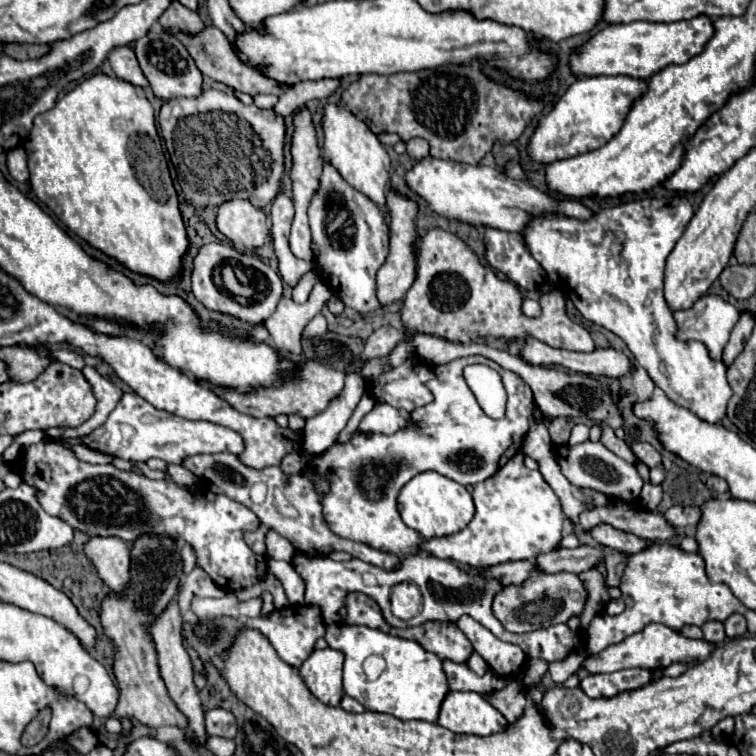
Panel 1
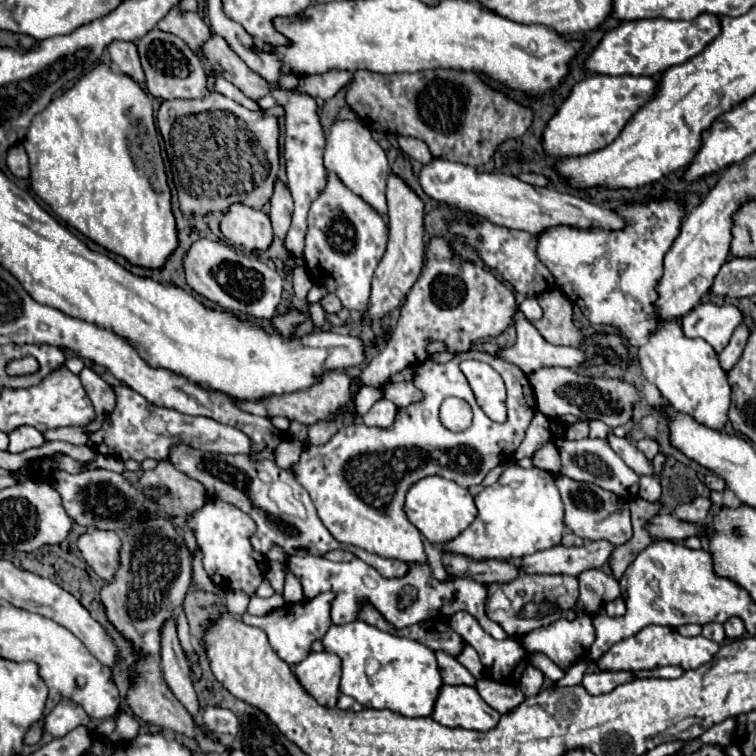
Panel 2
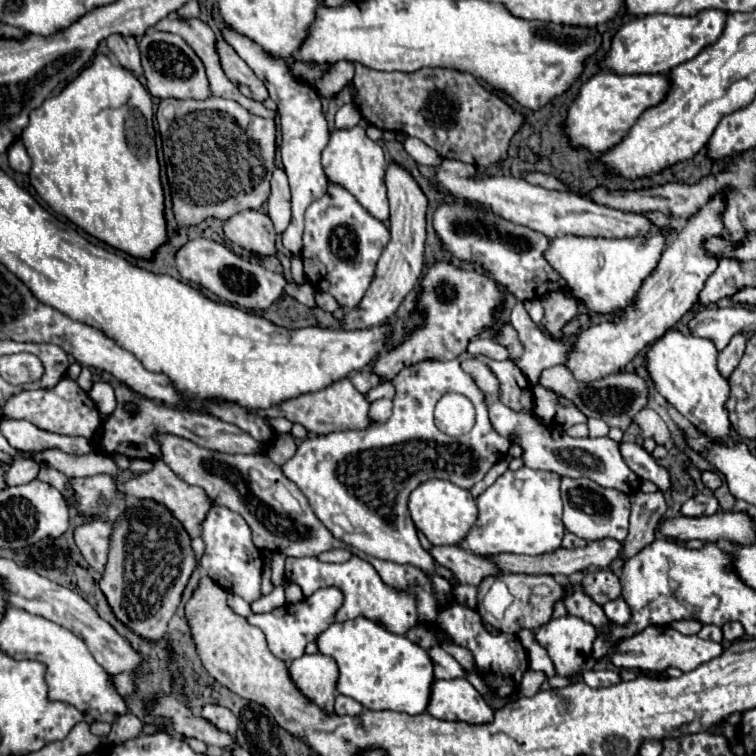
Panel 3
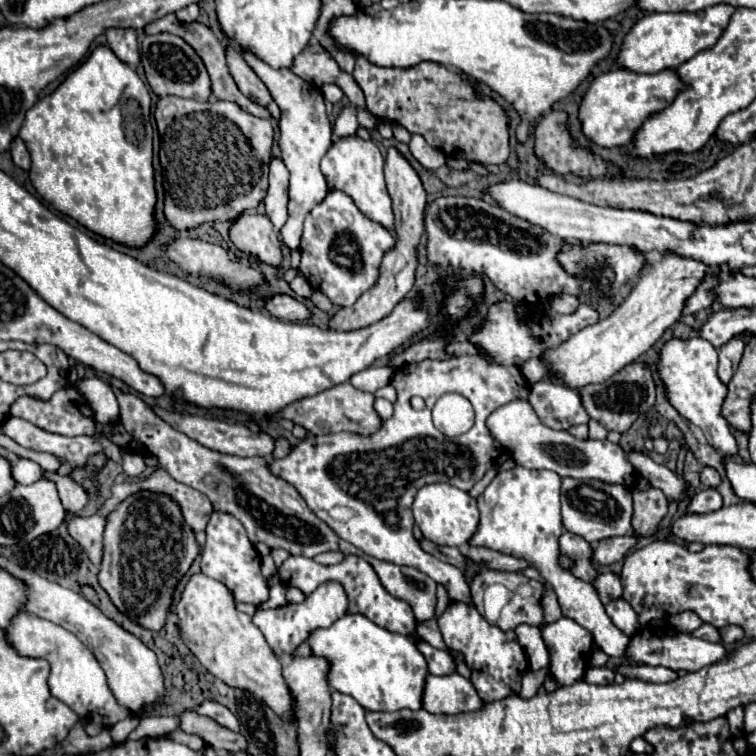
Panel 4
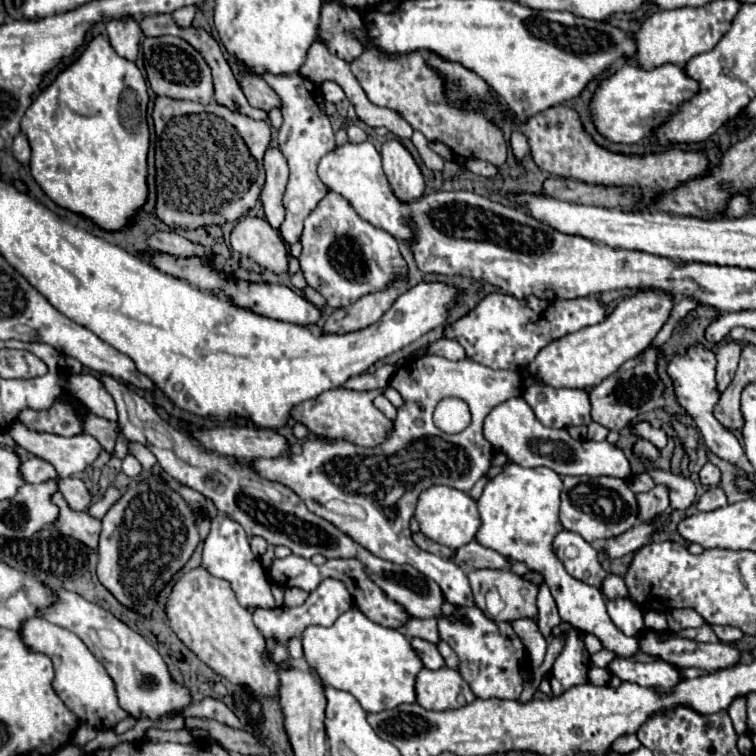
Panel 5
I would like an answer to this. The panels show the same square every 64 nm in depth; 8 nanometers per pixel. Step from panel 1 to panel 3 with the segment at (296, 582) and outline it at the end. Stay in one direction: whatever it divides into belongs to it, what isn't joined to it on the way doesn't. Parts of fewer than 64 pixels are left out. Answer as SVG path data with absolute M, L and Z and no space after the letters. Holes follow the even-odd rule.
M288 582L288 584L286 584L286 602L296 604L296 602L300 602L300 600L304 600L304 594L302 594L300 586Z

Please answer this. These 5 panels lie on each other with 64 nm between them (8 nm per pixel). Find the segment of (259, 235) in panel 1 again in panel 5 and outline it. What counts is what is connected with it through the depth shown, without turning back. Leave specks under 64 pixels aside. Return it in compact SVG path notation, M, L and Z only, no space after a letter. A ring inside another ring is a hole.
M240 218L232 230L230 244L236 252L252 258L266 270L272 270L276 274L288 272L286 244L278 230L266 222L266 218Z

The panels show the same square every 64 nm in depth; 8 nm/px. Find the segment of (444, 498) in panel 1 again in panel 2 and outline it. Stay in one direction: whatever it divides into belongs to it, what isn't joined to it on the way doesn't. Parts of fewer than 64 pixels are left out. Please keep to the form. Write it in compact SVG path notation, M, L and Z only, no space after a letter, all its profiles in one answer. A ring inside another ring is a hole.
M428 476L418 480L406 494L404 510L408 520L432 542L432 544L446 544L458 534L462 534L476 518L476 506L472 494L458 486L452 480L444 480L440 476Z

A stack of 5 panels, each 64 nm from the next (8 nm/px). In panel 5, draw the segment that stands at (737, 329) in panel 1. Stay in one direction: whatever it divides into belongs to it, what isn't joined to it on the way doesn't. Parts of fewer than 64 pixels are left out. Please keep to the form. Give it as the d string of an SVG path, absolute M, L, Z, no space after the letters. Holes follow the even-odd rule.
M734 340L720 344L720 348L716 352L716 390L718 392L724 392L726 386L732 382L736 366L738 366L740 350L742 348Z

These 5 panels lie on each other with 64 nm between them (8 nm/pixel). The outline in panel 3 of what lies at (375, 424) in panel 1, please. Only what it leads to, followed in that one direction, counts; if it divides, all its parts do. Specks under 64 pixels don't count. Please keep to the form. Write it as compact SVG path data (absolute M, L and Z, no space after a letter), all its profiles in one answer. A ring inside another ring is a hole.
M382 398L382 400L372 402L372 406L370 406L370 416L372 416L374 422L384 422L384 420L388 420L388 418L392 416L392 400Z

